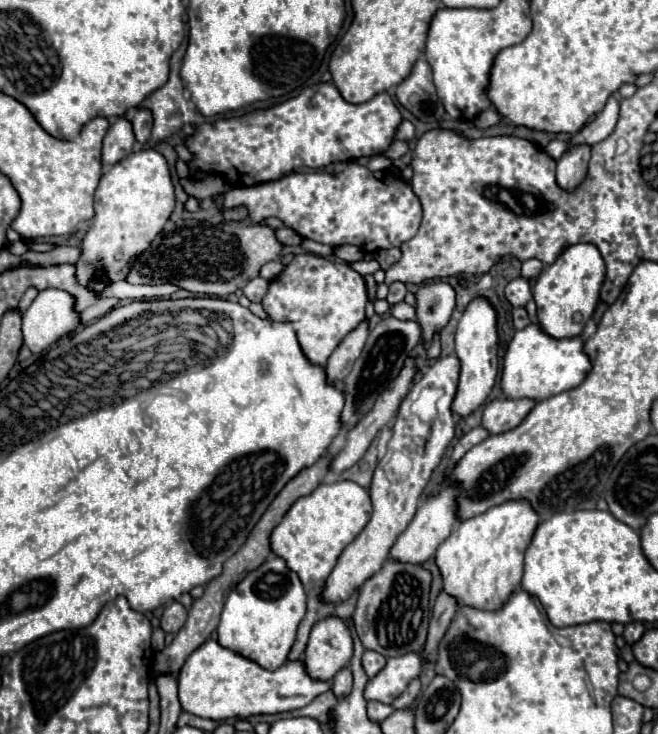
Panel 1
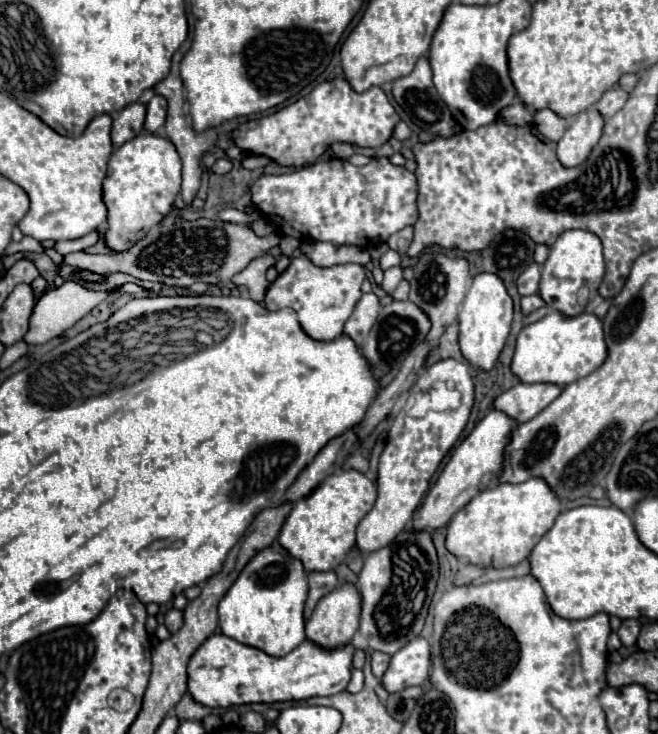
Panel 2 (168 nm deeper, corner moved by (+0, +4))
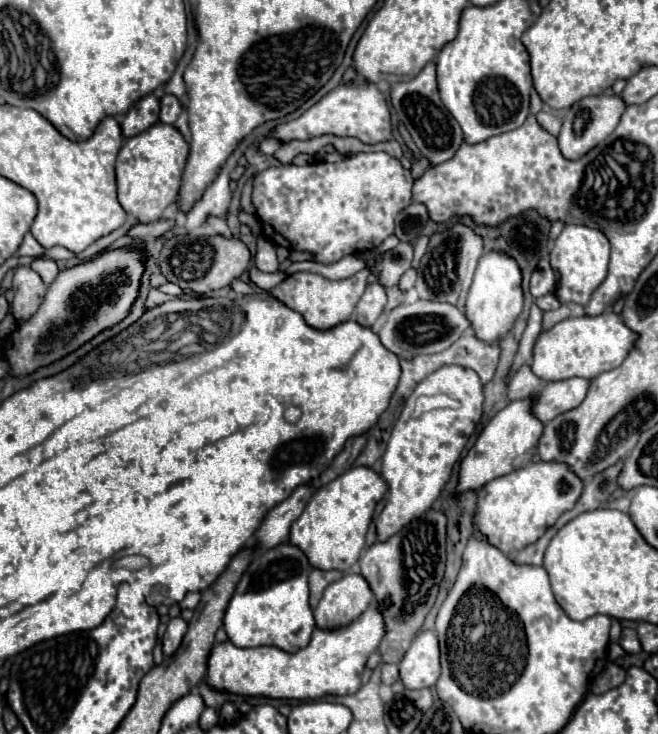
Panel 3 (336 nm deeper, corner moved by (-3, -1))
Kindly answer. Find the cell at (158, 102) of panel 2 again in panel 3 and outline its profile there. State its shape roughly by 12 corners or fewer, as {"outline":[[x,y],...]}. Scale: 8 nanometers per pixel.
{"outline":[[162,96],[160,120],[174,124],[182,112],[178,98]]}

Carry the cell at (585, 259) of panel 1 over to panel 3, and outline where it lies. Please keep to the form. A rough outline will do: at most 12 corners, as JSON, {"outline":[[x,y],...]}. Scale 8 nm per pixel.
{"outline":[[568,224],[550,250],[558,300],[586,304],[608,274],[610,242]]}

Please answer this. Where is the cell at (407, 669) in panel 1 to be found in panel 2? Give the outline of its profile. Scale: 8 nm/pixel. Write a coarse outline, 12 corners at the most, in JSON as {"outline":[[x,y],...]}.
{"outline":[[415,637],[399,649],[381,683],[389,693],[429,675],[429,643]]}

